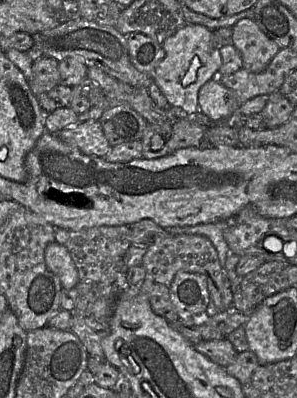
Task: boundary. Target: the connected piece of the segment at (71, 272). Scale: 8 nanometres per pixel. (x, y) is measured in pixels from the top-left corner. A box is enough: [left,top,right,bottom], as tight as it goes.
[46,243,80,289]

